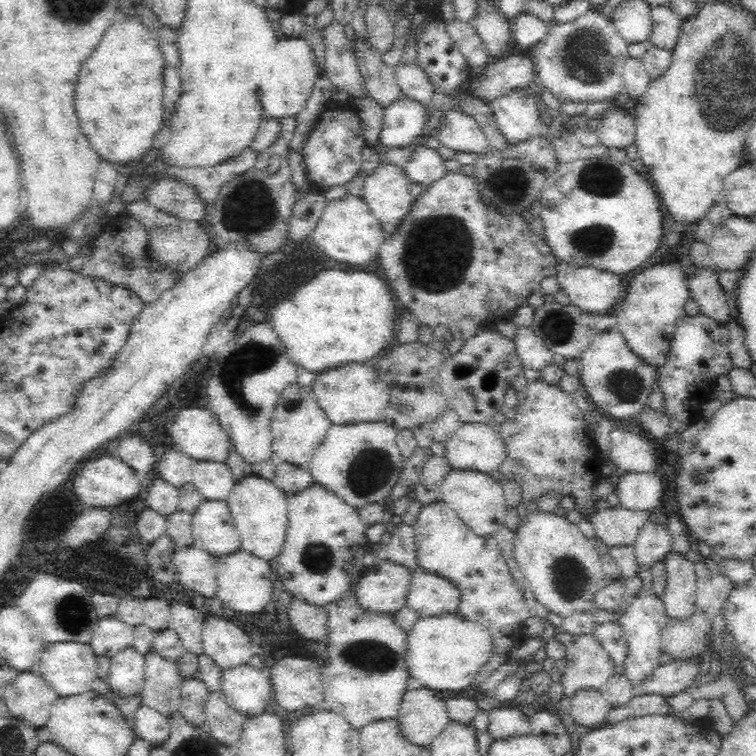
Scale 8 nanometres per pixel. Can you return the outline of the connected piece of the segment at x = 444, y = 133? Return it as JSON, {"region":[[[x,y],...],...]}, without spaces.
{"region":[[[462,109],[445,112],[445,119],[437,138],[442,146],[455,151],[475,152],[482,155],[492,152],[487,134]]]}

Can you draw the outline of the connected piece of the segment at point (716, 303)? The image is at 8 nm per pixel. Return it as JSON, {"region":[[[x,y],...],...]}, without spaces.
{"region":[[[699,268],[686,283],[689,296],[700,307],[700,315],[725,326],[730,320],[728,295],[720,286],[717,275],[712,270]]]}

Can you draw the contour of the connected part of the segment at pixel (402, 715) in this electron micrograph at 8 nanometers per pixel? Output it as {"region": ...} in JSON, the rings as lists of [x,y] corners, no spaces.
{"region":[[[410,685],[402,694],[395,719],[402,736],[423,749],[449,724],[445,702],[433,690],[419,685]]]}

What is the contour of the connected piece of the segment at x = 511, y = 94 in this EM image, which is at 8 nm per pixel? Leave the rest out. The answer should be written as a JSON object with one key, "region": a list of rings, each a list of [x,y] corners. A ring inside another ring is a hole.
{"region":[[[516,88],[494,96],[488,103],[508,138],[527,140],[531,136],[539,119],[539,99]]]}

